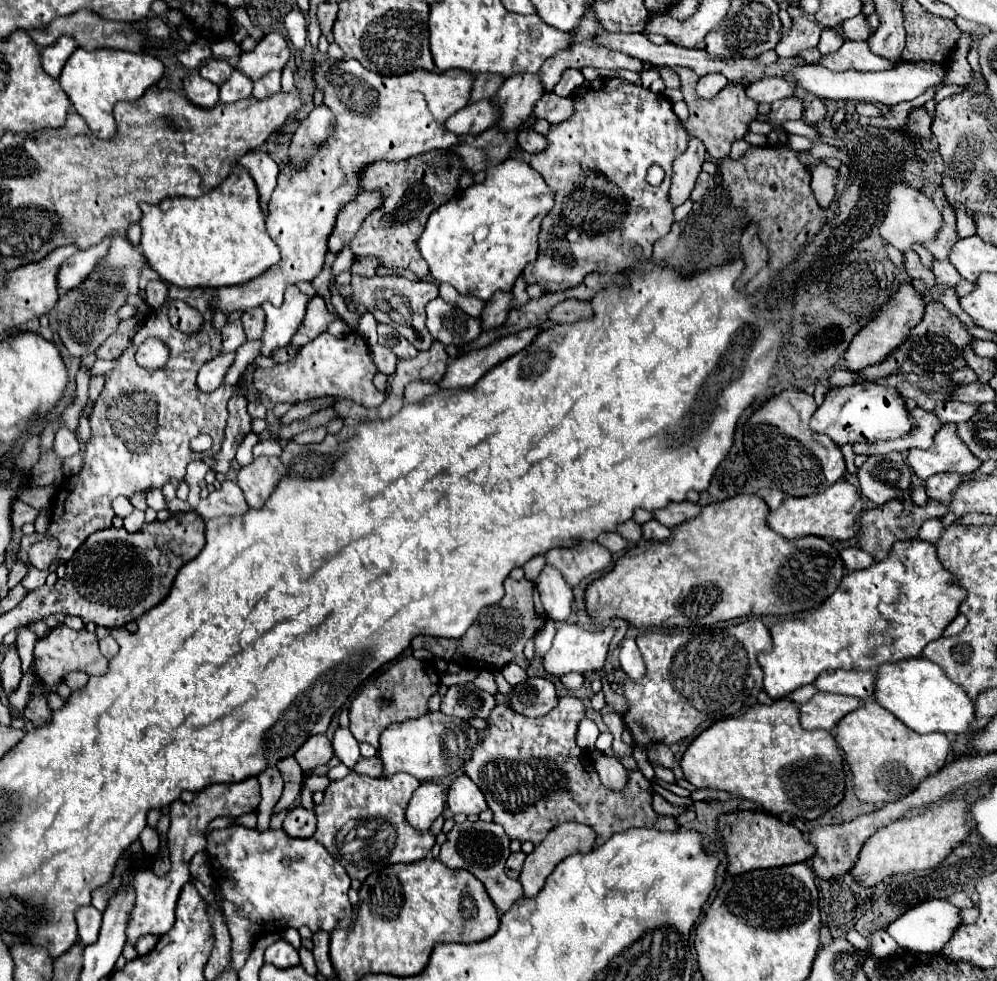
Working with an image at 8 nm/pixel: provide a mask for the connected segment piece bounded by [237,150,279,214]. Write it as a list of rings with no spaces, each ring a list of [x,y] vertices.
[[[251,150],[245,156],[241,156],[237,162],[251,172],[251,176],[257,184],[257,190],[259,190],[261,208],[267,214],[267,204],[269,204],[269,198],[275,190],[275,182],[277,182],[277,176],[279,176],[279,166],[263,150]]]

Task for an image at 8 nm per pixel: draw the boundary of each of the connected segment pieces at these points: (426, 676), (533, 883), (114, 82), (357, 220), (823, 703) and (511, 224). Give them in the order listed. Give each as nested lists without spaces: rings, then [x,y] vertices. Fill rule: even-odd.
[[[403,656],[395,660],[389,668],[385,668],[375,678],[367,680],[359,694],[353,698],[349,706],[349,730],[357,742],[367,742],[371,746],[379,746],[379,734],[391,724],[409,718],[419,718],[427,712],[427,700],[439,688],[439,670],[433,662],[417,660],[413,656]]]
[[[569,822],[569,824],[559,824],[555,826],[547,838],[535,846],[535,850],[525,858],[525,864],[523,864],[523,870],[521,870],[521,876],[519,876],[519,882],[523,884],[523,890],[525,890],[525,896],[527,898],[533,898],[541,892],[541,888],[545,886],[545,880],[547,876],[555,870],[555,866],[565,860],[567,856],[571,854],[577,854],[577,852],[591,852],[593,850],[593,844],[595,844],[595,832],[587,826],[587,824],[579,824],[579,822]]]
[[[77,48],[75,54],[67,60],[63,74],[59,76],[59,84],[65,94],[69,94],[71,104],[77,114],[83,116],[89,130],[97,138],[111,138],[115,134],[113,106],[121,100],[137,100],[143,92],[153,86],[163,76],[163,64],[147,52],[125,52],[125,50],[93,50],[87,52]]]
[[[363,190],[353,202],[345,204],[337,216],[335,230],[329,236],[329,250],[339,252],[343,246],[347,246],[367,214],[371,214],[371,210],[377,210],[379,204],[383,204],[383,194],[375,194],[375,190]]]
[[[817,692],[809,702],[799,706],[801,726],[805,730],[815,730],[815,728],[833,730],[845,714],[857,710],[859,706],[863,706],[863,700],[859,698]]]
[[[511,156],[507,162],[487,168],[485,172],[485,182],[469,186],[451,198],[451,202],[439,206],[427,220],[425,232],[419,238],[419,250],[429,264],[431,276],[437,282],[451,284],[459,294],[473,294],[481,300],[489,300],[497,290],[511,290],[523,268],[537,258],[537,236],[541,230],[541,220],[551,210],[555,198],[551,188],[543,182],[543,176],[517,156]]]

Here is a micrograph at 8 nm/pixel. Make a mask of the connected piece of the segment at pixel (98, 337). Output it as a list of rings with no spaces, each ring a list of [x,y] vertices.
[[[115,234],[107,258],[99,262],[99,268],[95,268],[85,280],[83,286],[77,286],[75,290],[67,290],[57,306],[55,306],[55,322],[57,322],[57,334],[69,354],[83,358],[91,352],[95,352],[111,334],[119,328],[119,316],[117,310],[125,304],[127,296],[139,292],[139,274],[143,266],[147,264],[145,256],[137,246],[133,246],[127,236]]]

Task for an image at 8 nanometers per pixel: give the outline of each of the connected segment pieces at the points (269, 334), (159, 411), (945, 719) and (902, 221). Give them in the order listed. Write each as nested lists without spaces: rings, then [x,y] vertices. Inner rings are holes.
[[[291,284],[279,308],[273,306],[271,302],[263,304],[263,310],[267,314],[267,326],[265,326],[265,334],[261,336],[263,342],[261,356],[271,356],[275,348],[283,348],[289,344],[289,340],[293,338],[293,334],[297,332],[299,324],[305,318],[307,302],[309,298],[297,286]]]
[[[195,288],[185,290],[185,302],[189,306],[201,306],[201,314],[205,318],[203,330],[197,334],[183,334],[169,324],[167,308],[153,310],[139,332],[135,334],[131,346],[117,360],[117,368],[107,374],[107,384],[99,394],[95,408],[89,416],[91,438],[85,444],[83,468],[81,472],[65,478],[61,482],[61,490],[57,492],[51,504],[51,524],[47,536],[59,540],[61,548],[56,560],[46,570],[37,570],[29,564],[28,551],[32,545],[32,537],[24,535],[19,549],[19,560],[29,566],[27,576],[23,578],[23,586],[31,592],[45,584],[47,574],[55,572],[60,562],[66,563],[73,557],[73,552],[87,540],[89,534],[97,530],[111,528],[111,520],[115,516],[111,508],[111,500],[119,494],[133,496],[137,490],[161,488],[169,478],[183,480],[185,468],[191,460],[197,458],[195,452],[189,450],[189,442],[199,434],[211,434],[215,454],[221,450],[223,430],[227,422],[227,402],[235,392],[235,386],[219,386],[213,392],[201,392],[195,384],[197,370],[217,356],[221,350],[219,330],[213,326],[213,306],[215,288]],[[145,338],[159,338],[171,348],[171,358],[161,370],[145,370],[135,362],[135,352]]]
[[[909,658],[879,666],[875,674],[873,700],[919,734],[965,734],[971,730],[975,720],[973,700],[969,700],[969,696],[963,694],[963,688],[951,682],[937,664],[925,658]]]
[[[891,186],[891,194],[889,194],[889,210],[885,214],[883,226],[881,226],[881,236],[887,244],[899,248],[901,252],[909,250],[913,242],[927,242],[933,240],[937,230],[941,226],[941,212],[937,210],[937,206],[933,204],[933,200],[929,200],[925,194],[921,194],[919,190],[911,188],[911,186]]]

